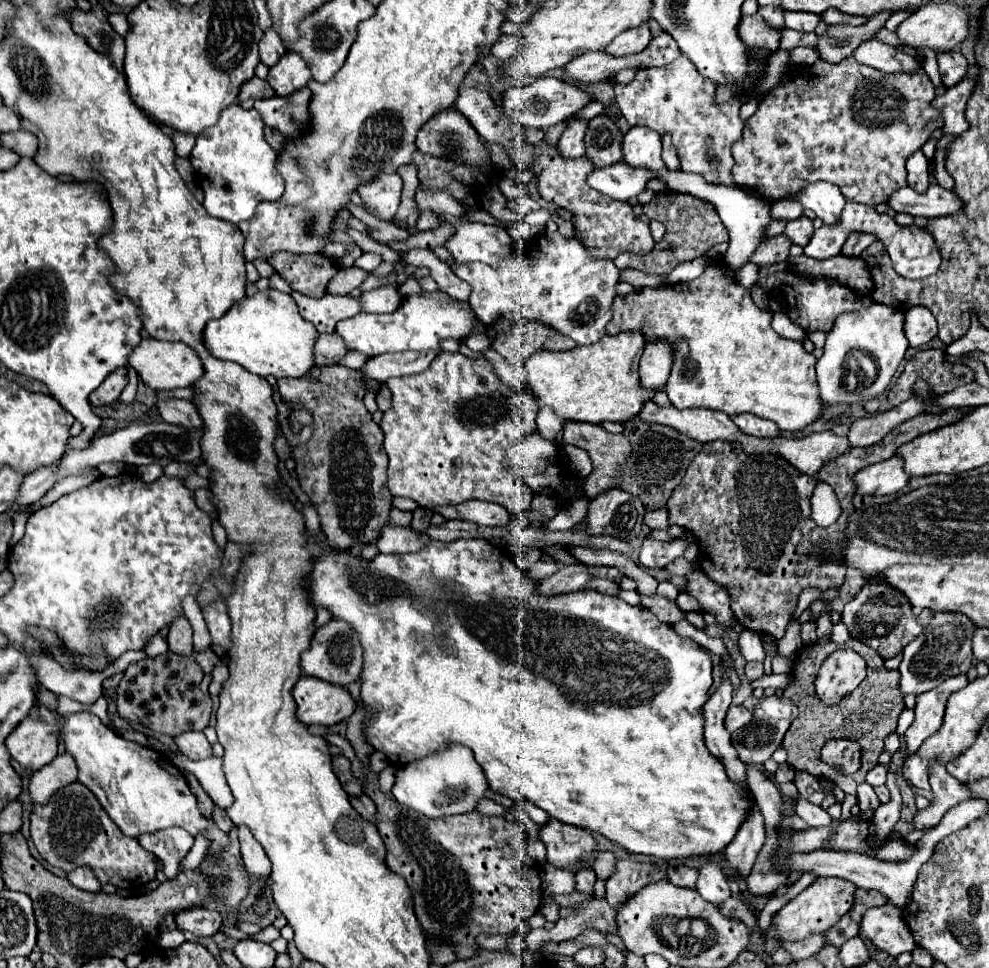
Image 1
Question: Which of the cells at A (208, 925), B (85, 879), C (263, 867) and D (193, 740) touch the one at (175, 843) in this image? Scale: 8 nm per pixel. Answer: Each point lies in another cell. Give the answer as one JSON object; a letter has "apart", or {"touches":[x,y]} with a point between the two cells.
{"A":"apart","B":"apart","C":"apart","D":"apart"}

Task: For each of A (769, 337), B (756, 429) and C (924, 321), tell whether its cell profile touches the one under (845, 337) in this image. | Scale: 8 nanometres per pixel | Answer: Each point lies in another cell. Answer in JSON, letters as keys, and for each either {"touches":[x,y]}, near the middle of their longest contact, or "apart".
{"A":{"touches":[817,385]},"B":"apart","C":{"touches":[903,329]}}

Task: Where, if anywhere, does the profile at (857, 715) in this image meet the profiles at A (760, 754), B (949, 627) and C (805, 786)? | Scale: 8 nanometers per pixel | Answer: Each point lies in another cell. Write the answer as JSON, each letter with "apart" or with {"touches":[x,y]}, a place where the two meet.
{"A":{"touches":[793,719]},"B":{"touches":[899,682]},"C":{"touches":[809,774]}}

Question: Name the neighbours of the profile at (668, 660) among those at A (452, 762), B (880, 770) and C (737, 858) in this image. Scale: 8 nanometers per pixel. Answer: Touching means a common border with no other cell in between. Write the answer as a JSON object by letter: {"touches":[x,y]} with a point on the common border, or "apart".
{"A":{"touches":[442,748]},"B":"apart","C":{"touches":[738,828]}}

